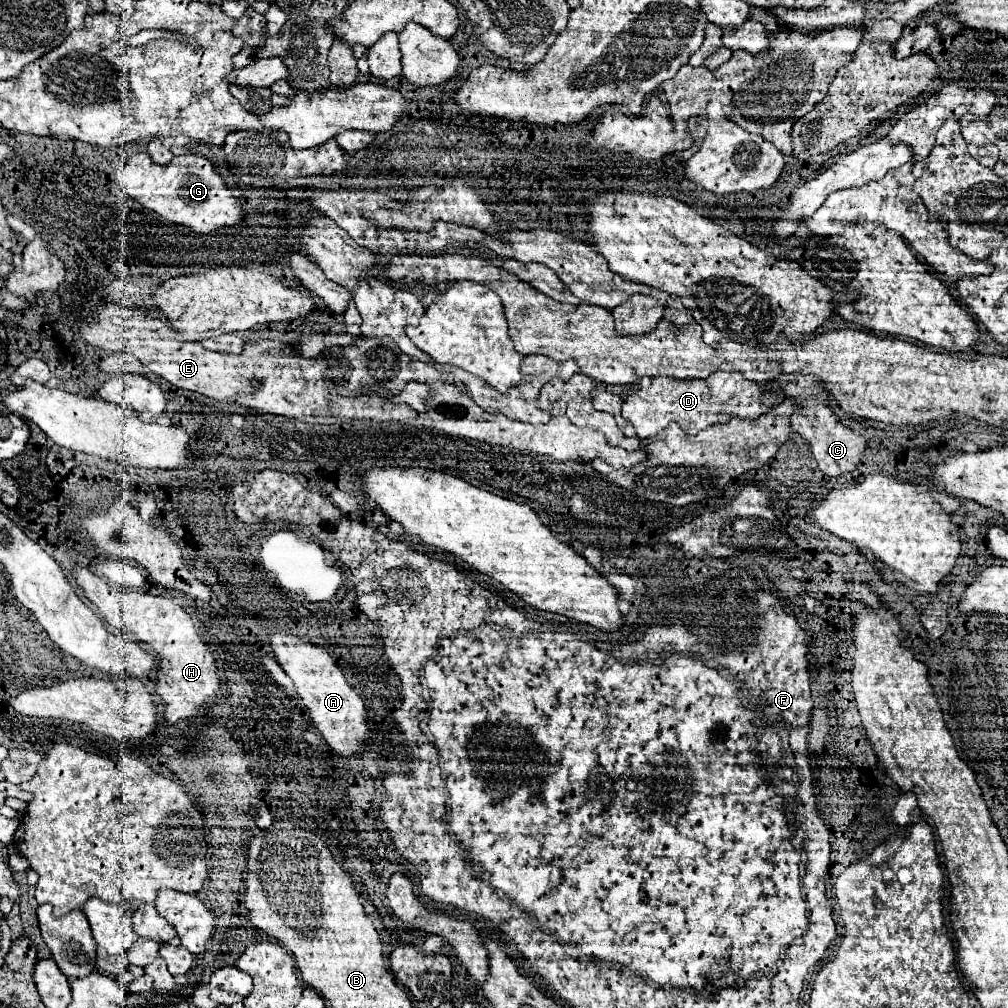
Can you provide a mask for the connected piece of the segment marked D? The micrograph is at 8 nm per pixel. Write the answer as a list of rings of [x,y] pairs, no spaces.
[[[715,373],[707,381],[677,381],[669,377],[655,377],[645,389],[631,393],[623,405],[621,415],[633,423],[639,439],[649,439],[657,431],[665,429],[671,421],[679,423],[681,429],[689,435],[715,425],[727,423],[731,417],[755,419],[767,411],[773,403],[763,401],[763,385],[747,381],[741,373]]]

